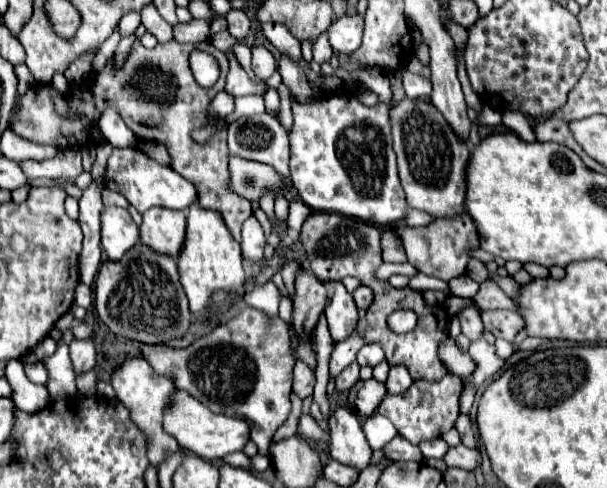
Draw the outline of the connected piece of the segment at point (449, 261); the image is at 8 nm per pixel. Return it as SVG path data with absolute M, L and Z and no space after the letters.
M450 216L450 218L436 218L432 224L424 226L424 228L410 228L408 224L396 224L394 230L398 232L408 262L420 270L422 274L440 278L444 282L458 278L462 274L466 274L466 264L470 260L468 250L478 248L478 232L474 228L474 222L470 220L470 216Z

